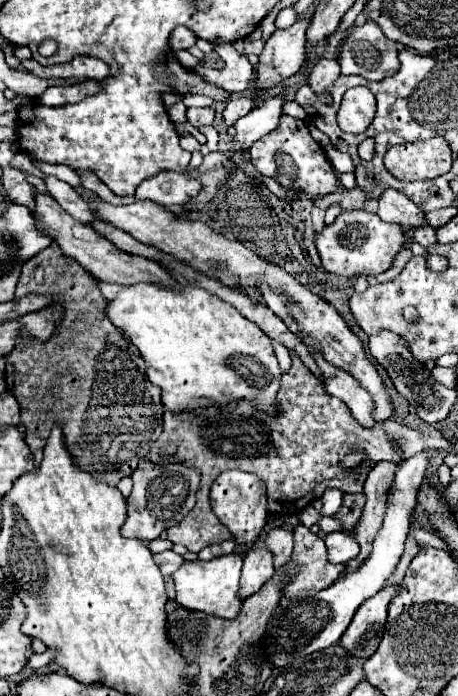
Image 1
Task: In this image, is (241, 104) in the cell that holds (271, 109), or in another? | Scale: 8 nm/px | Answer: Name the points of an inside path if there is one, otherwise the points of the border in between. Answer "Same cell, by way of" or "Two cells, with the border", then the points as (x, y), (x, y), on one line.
Two cells, with the border (236, 126), (236, 124), (238, 124), (238, 120), (245, 117), (245, 115), (248, 115), (254, 109), (255, 105)

